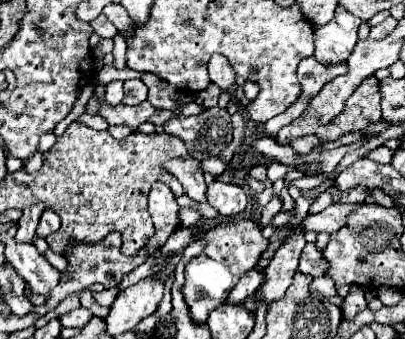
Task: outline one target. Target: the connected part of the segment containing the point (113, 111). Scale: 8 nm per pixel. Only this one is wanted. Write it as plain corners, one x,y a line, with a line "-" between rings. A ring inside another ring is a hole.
99,84
99,86
95,88
95,92
97,92
99,98
101,98
101,110
99,110
99,114
101,114
103,118
107,118
109,124
127,126
127,128
131,128
133,132
139,132
139,126
141,126
143,122
147,122
147,120
157,112
157,108
151,106
147,100
145,100
143,104
137,104
137,106
125,106
125,104
107,106
105,100
103,100
105,88

